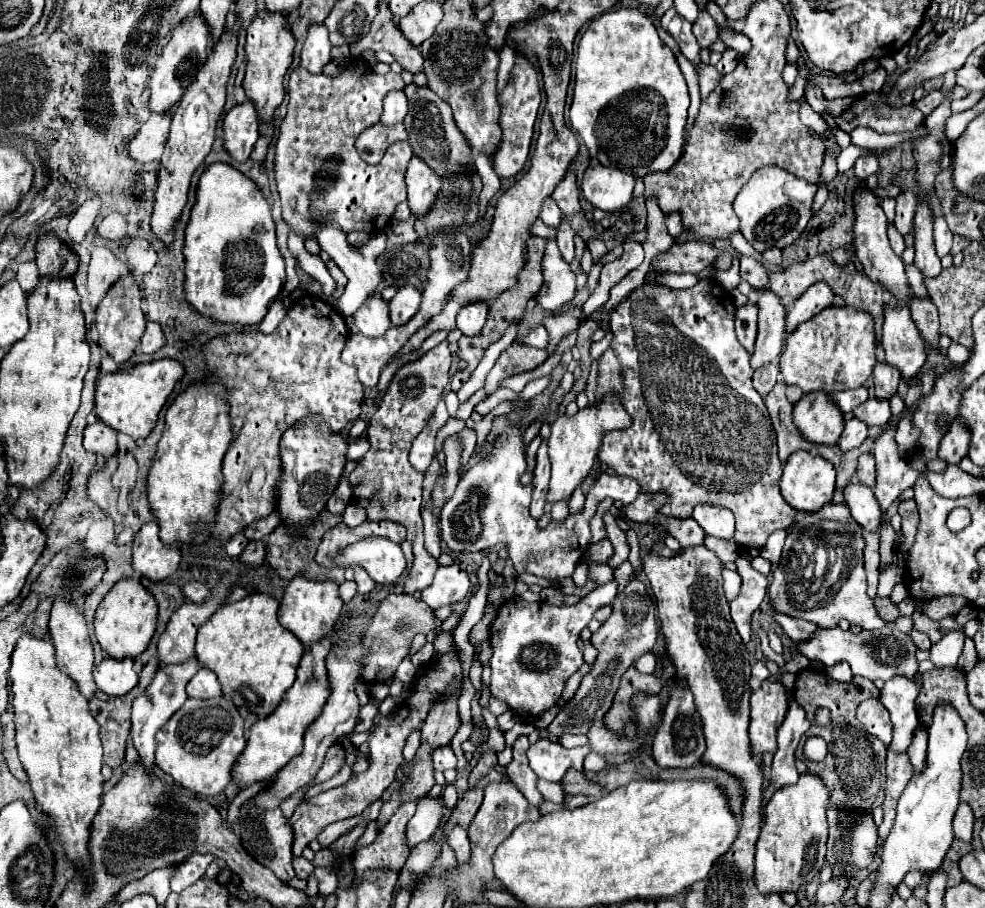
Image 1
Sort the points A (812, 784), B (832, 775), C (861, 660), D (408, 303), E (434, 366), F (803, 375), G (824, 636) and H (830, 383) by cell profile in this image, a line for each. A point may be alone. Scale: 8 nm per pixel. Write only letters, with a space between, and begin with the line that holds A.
A
B
C G
D
E
F H

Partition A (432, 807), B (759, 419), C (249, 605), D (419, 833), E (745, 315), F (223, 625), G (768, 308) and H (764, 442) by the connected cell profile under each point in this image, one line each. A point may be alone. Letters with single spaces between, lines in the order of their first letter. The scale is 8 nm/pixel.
A D
B H
C F
E
G

